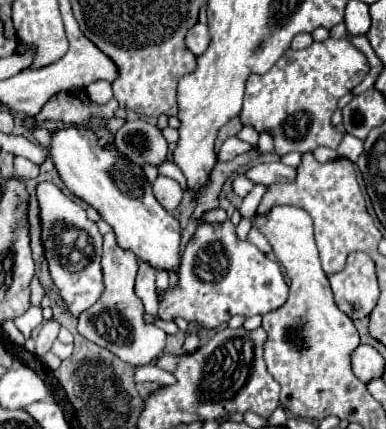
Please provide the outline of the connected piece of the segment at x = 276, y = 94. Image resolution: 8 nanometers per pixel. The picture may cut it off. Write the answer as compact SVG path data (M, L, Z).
M330 37L322 43L314 41L300 51L288 49L268 73L252 73L248 77L240 123L254 127L258 133L270 133L278 155L292 151L312 153L320 145L336 149L342 141L342 133L330 125L330 117L336 111L338 99L350 93L368 71L370 65L364 53L360 53L348 39Z

